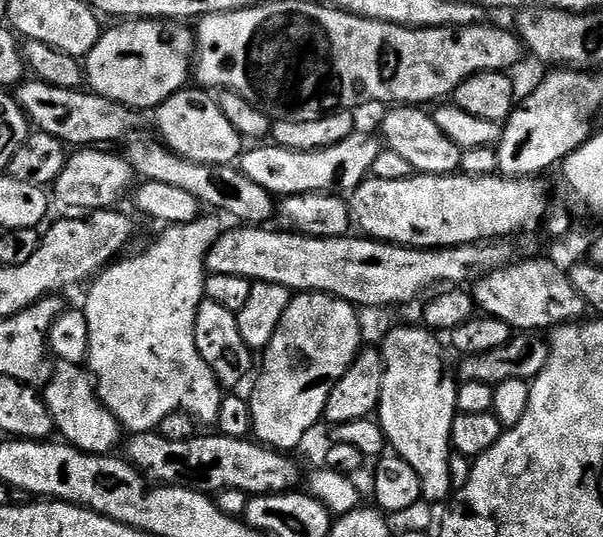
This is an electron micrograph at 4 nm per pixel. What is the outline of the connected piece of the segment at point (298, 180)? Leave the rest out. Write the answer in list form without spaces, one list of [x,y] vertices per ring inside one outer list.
[[[356,131],[349,139],[341,139],[341,143],[333,143],[333,147],[314,149],[313,151],[289,151],[289,147],[281,147],[274,143],[259,143],[256,149],[248,148],[240,156],[237,165],[253,183],[260,184],[269,191],[272,197],[282,199],[306,193],[350,194],[361,181],[367,180],[373,159],[377,159],[381,148],[378,136]]]

